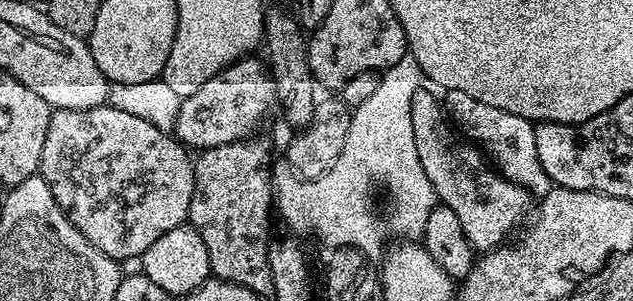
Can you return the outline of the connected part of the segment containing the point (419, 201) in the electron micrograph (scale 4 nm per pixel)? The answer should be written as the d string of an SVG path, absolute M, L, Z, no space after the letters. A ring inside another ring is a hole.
M406 53L406 54L405 54L405 55L403 55L403 56L402 56L402 58L400 58L400 60L398 60L398 61L397 61L397 63L396 63L396 64L395 64L395 65L393 65L393 67L389 67L389 68L387 68L387 70L385 70L385 71L384 71L384 72L383 72L383 74L381 74L381 75L380 75L380 84L379 84L379 85L378 85L378 89L374 89L374 93L373 93L373 94L372 94L372 96L370 96L370 98L368 98L368 100L366 100L366 101L362 101L362 105L358 105L358 106L357 106L357 107L355 107L355 109L354 109L354 110L353 110L353 113L352 113L352 120L351 120L351 121L350 121L350 129L349 129L349 131L348 131L348 132L346 132L346 145L342 145L342 153L338 153L338 161L334 161L334 165L330 165L330 169L326 169L326 173L322 173L322 177L318 177L318 178L317 178L317 179L302 179L302 178L300 178L300 176L299 176L299 175L297 175L297 174L295 174L295 173L293 173L293 172L292 172L292 171L291 171L291 170L288 170L288 169L284 169L284 172L282 172L282 173L281 173L281 175L280 175L280 172L279 172L279 174L277 174L277 175L276 175L276 176L275 176L275 179L274 179L274 203L275 203L275 206L276 206L276 207L277 207L277 208L278 208L278 215L279 215L279 218L280 218L280 215L281 215L281 217L282 217L282 218L284 218L284 219L285 219L285 221L286 221L286 222L288 222L288 223L289 223L289 225L290 225L290 226L292 226L292 227L293 227L293 229L294 229L294 230L296 230L296 231L297 231L297 232L296 232L296 231L293 231L293 232L295 232L295 234L296 234L296 235L297 235L297 236L300 236L300 237L305 237L305 236L304 236L304 235L308 235L308 234L312 234L312 235L318 235L318 237L319 237L319 239L320 239L320 240L321 240L321 241L322 241L322 242L323 242L323 243L324 243L324 244L325 244L325 245L326 245L326 246L328 246L328 249L335 249L335 248L338 248L338 247L354 247L354 248L357 248L357 249L359 249L359 251L360 251L360 252L362 252L362 253L363 253L363 254L364 254L364 255L365 255L365 256L367 256L367 257L368 257L368 258L369 258L369 260L372 260L372 261L376 261L376 260L379 260L379 259L380 259L380 258L381 258L381 257L382 257L382 256L383 256L383 253L384 253L384 252L385 252L385 249L386 249L386 242L385 242L385 243L384 243L384 241L385 241L385 239L386 239L386 237L387 237L387 235L388 235L388 227L389 227L389 229L390 229L390 230L392 230L392 231L393 231L393 233L394 233L394 234L396 234L396 235L400 235L400 236L396 236L396 237L403 237L403 238L404 238L404 239L405 239L405 240L408 240L408 241L420 241L420 240L423 240L423 238L424 238L424 230L425 230L425 229L426 229L426 221L427 221L427 220L428 220L428 218L429 218L429 217L430 217L430 213L431 213L431 212L432 212L432 211L433 211L433 209L435 209L435 208L436 208L436 206L437 206L437 205L438 205L438 200L437 200L437 197L436 197L436 194L435 194L435 193L434 193L434 185L430 185L430 177L426 177L426 169L422 169L422 161L418 161L418 145L417 145L417 144L416 144L416 138L415 138L415 137L414 137L414 125L413 125L413 124L411 124L411 123L410 123L410 105L411 105L411 104L412 104L412 98L413 98L413 97L414 97L414 93L415 93L415 92L416 92L416 91L418 91L418 90L421 90L421 87L422 87L422 84L423 84L423 83L424 83L424 82L425 82L425 78L424 78L424 71L423 71L423 69L422 69L422 68L421 68L421 67L420 67L420 66L419 66L419 65L418 65L418 61L417 61L417 60L416 60L416 58L415 58L415 57L413 57L413 55L412 55L412 54L410 54L410 53ZM380 186L384 186L384 187L385 187L385 189L386 189L386 190L388 190L388 227L387 227L387 225L386 225L386 224L384 224L384 223L383 223L383 221L382 221L382 220L380 220L380 219L379 219L379 217L378 217L378 216L376 216L376 211L375 211L375 209L374 209L374 208L372 208L372 194L374 194L374 193L375 193L375 191L376 191L376 187L380 187Z

